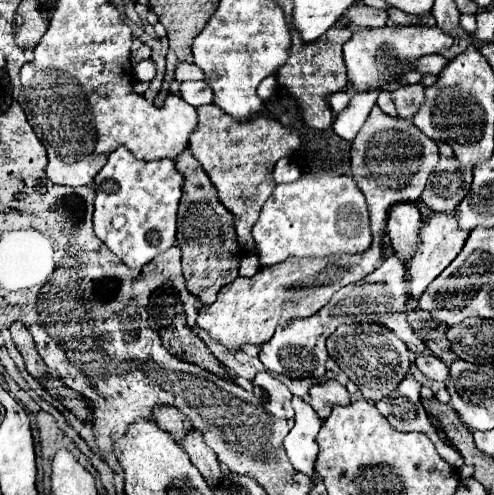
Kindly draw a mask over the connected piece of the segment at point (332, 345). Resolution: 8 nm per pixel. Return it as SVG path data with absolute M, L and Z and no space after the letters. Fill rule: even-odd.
M342 324L330 334L326 346L330 358L334 358L340 370L360 388L364 398L372 402L388 396L388 392L392 392L400 380L404 380L410 368L406 344L380 324Z

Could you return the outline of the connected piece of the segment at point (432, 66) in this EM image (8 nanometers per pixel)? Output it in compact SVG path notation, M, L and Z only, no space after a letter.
M430 54L430 56L420 56L414 64L412 64L412 68L414 70L418 70L418 72L422 72L422 74L434 74L434 76L438 76L442 70L444 70L444 64L446 64L448 60L444 58L444 56L440 56L440 54Z

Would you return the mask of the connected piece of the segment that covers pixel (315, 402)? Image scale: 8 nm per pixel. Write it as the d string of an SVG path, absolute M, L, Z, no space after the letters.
M326 380L326 382L314 384L310 388L310 404L316 410L316 414L322 420L326 420L330 416L334 406L338 406L338 404L350 404L350 394L336 380Z

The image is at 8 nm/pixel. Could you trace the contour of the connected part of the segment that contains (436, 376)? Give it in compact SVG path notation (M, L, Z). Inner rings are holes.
M418 356L416 358L416 366L430 380L438 380L438 382L446 382L448 380L448 368L446 368L446 364L442 364L436 356Z

